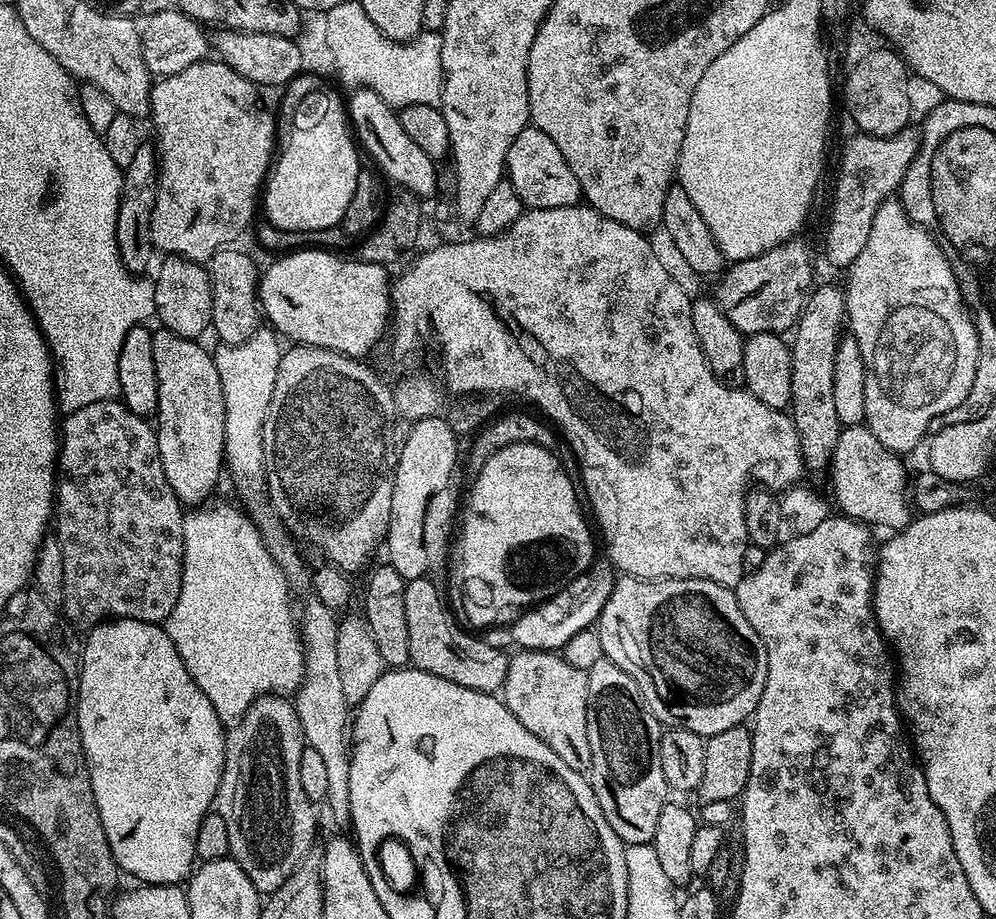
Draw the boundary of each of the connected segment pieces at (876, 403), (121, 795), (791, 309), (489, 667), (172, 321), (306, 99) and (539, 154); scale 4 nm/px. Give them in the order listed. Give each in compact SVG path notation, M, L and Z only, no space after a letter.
M889 198L878 206L878 210L874 214L874 226L870 226L870 238L866 242L866 246L862 246L862 254L858 254L858 258L854 258L854 262L846 269L846 276L848 276L848 284L846 283L844 288L844 301L848 306L846 324L850 329L850 334L858 342L858 350L862 350L862 362L866 370L864 424L872 431L874 438L878 438L878 442L882 442L882 446L886 446L886 450L905 454L904 452L910 451L911 448L918 447L920 439L924 435L923 440L929 435L934 418L946 414L946 410L954 410L954 406L961 404L972 392L974 374L980 357L976 322L966 307L964 295L960 292L960 283L956 281L954 270L942 254L938 242L927 228L923 228L921 224L915 224L912 221L911 215L906 212L899 199Z
M109 618L94 625L87 636L88 641L82 644L76 717L106 842L110 842L116 867L121 873L129 872L136 879L133 881L179 885L194 871L199 828L220 789L225 725L210 706L210 698L188 676L174 642L161 625Z
M800 239L787 240L777 248L766 250L761 256L735 261L723 273L724 281L720 284L718 300L724 309L726 318L730 318L730 322L734 322L737 330L745 334L753 332L784 334L787 333L787 328L788 331L795 329L796 321L799 320L804 305L807 304L809 295L814 288L814 283L812 284L812 248L806 241Z
M419 576L407 581L406 598L402 603L406 606L406 630L410 634L411 667L470 690L496 694L503 689L509 653L495 648L487 639L475 640L470 633L463 632L432 578Z
M165 255L163 259L154 275L155 319L174 334L187 340L196 340L204 331L209 331L212 323L212 283L208 269L203 263L181 256Z
M314 85L293 102L292 108L292 129L267 177L262 212L268 215L267 223L273 228L311 234L335 224L337 227L343 221L362 170L361 153L350 127L345 101L342 96L340 100L330 85Z
M531 126L523 128L510 146L506 178L514 186L525 209L565 208L577 206L582 200L580 183L574 178L574 170L570 170L566 158L562 158L562 150L558 150L542 130Z

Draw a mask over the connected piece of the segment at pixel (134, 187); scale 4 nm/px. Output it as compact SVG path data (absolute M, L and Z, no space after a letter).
M142 142L134 154L130 166L123 168L124 181L120 191L120 205L118 206L118 222L116 223L116 237L118 238L118 254L126 266L126 270L133 274L144 274L148 263L152 260L154 245L152 243L152 215L156 201L156 182L158 179L158 153L151 143Z

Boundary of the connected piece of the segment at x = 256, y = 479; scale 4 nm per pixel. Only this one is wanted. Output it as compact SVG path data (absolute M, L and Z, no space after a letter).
M261 326L253 332L246 342L241 344L220 344L214 352L218 378L222 382L222 398L226 406L224 415L224 459L226 472L232 475L232 484L241 492L239 503L245 512L256 524L260 536L264 539L264 545L270 550L276 565L282 570L282 574L288 579L289 589L293 593L308 592L312 587L312 572L302 557L296 554L296 546L293 535L289 532L284 521L277 516L272 508L272 502L266 491L266 473L264 471L264 423L266 414L270 410L270 398L274 398L274 382L278 378L278 366L282 355L282 340L271 327Z

